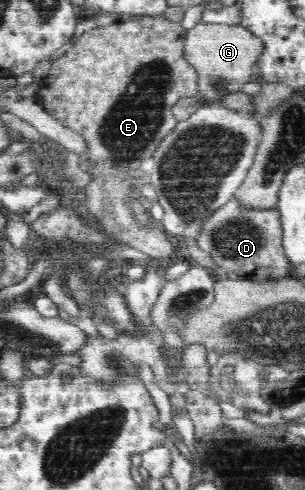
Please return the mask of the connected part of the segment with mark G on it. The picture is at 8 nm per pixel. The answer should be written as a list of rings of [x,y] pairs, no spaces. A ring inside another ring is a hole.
[[[200,21],[185,35],[184,57],[197,71],[198,94],[207,103],[219,102],[225,95],[241,91],[243,84],[254,80],[253,72],[263,51],[261,37],[239,25]]]

